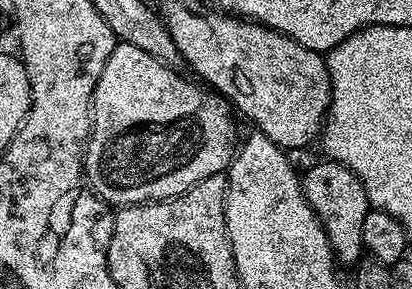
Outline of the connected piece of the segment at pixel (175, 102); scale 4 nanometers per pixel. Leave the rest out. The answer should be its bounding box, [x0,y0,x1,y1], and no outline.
[84,42,235,207]

